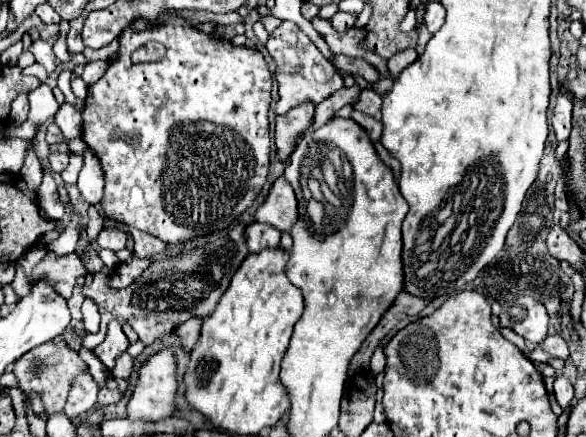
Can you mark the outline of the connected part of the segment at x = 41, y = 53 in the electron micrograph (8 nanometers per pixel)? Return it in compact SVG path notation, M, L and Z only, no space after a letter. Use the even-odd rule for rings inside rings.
M37 39L37 41L33 41L33 45L29 47L29 51L35 55L35 61L41 63L49 73L57 67L55 55L53 55L53 51L51 51L51 41Z

